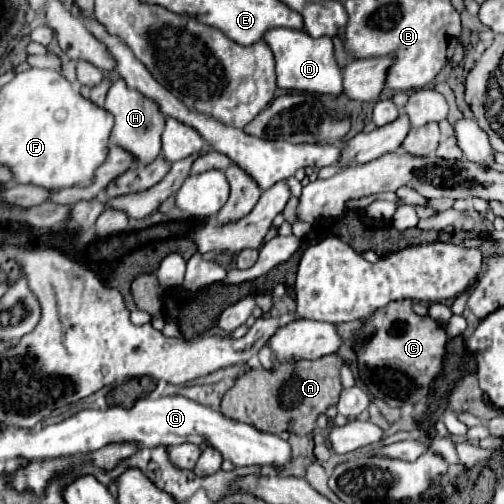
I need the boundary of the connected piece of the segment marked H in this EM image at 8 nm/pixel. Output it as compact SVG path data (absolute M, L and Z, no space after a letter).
M119 78L117 82L111 84L103 108L109 114L113 114L113 118L115 118L111 144L121 146L123 150L129 150L129 154L133 154L133 158L137 158L137 164L141 164L141 166L147 166L149 162L153 162L159 156L161 134L163 134L163 128L165 128L165 116L159 112L155 102L147 100L141 92L131 90L125 84L125 80Z

